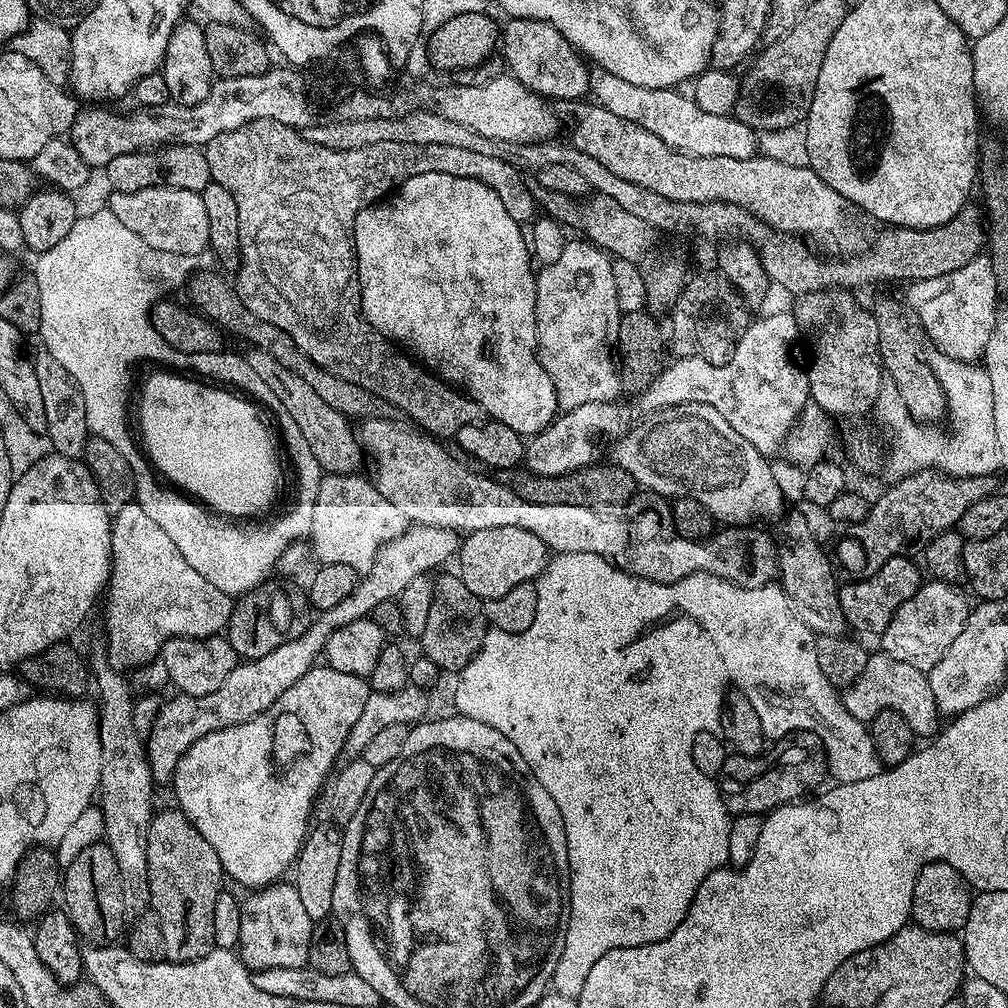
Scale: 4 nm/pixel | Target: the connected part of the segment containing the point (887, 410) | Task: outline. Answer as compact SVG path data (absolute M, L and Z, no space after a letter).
M933 355L930 363L938 382L944 391L948 403L947 419L952 419L952 436L935 436L933 429L921 426L908 415L906 406L900 401L900 395L892 386L885 386L880 390L880 397L876 399L874 416L877 416L886 427L892 431L893 452L886 456L886 470L890 477L899 478L913 475L918 471L932 469L958 479L974 478L978 475L991 476L1000 468L1000 451L994 434L994 386L990 386L990 374L983 366L976 362L955 360L949 356Z

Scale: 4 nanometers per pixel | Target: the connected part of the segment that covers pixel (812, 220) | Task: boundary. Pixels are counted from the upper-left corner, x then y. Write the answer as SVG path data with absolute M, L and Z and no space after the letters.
M591 106L576 120L576 125L572 128L571 147L582 150L582 154L590 154L590 158L594 158L598 162L602 162L602 166L606 166L606 170L610 170L613 174L618 174L618 178L624 178L626 182L632 182L634 186L646 186L646 190L654 190L654 194L662 194L662 198L670 198L674 202L690 202L691 204L736 204L739 208L752 213L761 223L767 224L769 228L773 228L775 232L779 232L789 238L795 236L809 236L814 243L820 244L820 248L824 252L829 252L829 257L840 258L843 252L848 252L856 244L856 216L853 205L842 198L842 194L838 194L838 190L834 190L830 186L826 186L826 182L822 182L822 178L818 178L818 174L811 168L795 168L783 162L776 162L773 158L757 154L750 158L722 158L721 156L691 156L685 152L680 152L677 148L668 148L666 142L662 142L662 138L658 138L658 134L650 134L650 130L646 130L640 124L634 122L626 122L626 118L618 118L618 114L610 114L610 110L599 106Z

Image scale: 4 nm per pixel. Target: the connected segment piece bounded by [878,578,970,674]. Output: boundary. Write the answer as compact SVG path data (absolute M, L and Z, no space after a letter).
M932 578L929 581L929 584L928 581L921 583L914 598L898 606L894 618L890 618L890 626L886 626L886 630L878 636L881 646L884 647L881 648L883 655L898 662L910 662L910 666L926 674L934 666L938 666L950 642L954 642L958 634L962 634L962 626L970 611L970 604L964 601L963 594L956 592L960 590L942 580Z

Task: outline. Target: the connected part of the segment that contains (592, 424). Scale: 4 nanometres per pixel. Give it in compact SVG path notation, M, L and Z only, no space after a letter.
M599 400L561 411L552 423L527 441L523 467L536 476L561 476L589 467L597 459L596 436L616 438L630 427L630 419L618 405L616 402Z

